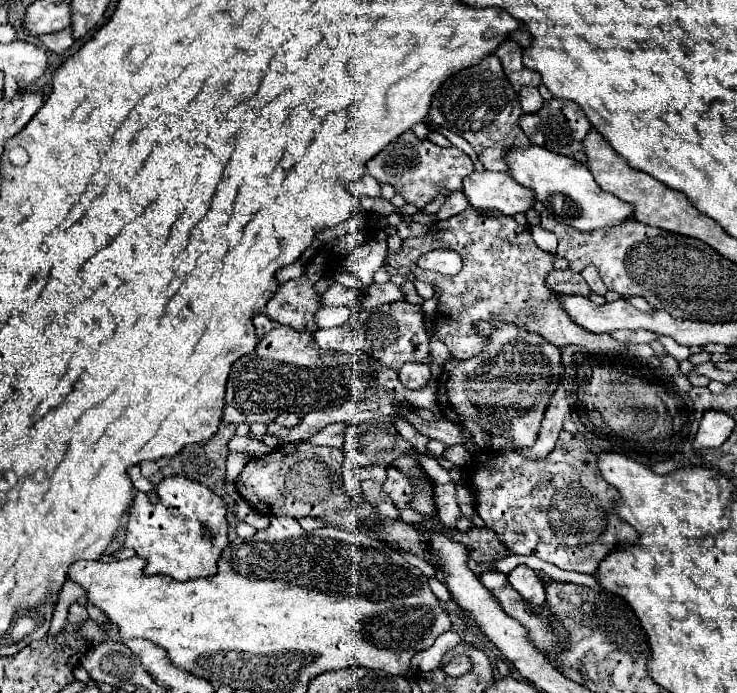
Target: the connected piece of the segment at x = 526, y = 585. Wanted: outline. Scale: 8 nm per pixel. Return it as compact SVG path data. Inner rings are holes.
M518 565L508 575L508 581L532 609L540 609L544 605L544 587L542 587L542 579L538 577L536 571L532 571L526 565Z

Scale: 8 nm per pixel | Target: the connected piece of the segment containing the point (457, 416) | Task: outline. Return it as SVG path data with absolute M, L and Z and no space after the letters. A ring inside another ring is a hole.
M478 321L478 329L484 335L490 335L490 343L486 349L474 359L448 359L442 367L442 375L438 377L438 405L446 419L452 423L462 423L466 417L472 417L486 433L498 433L510 437L518 447L530 447L536 441L540 423L544 419L544 411L548 407L550 397L560 385L560 349L540 335L518 329L514 323L488 323Z

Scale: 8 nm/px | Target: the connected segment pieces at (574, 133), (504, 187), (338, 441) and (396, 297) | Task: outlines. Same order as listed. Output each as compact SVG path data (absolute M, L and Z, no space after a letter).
M562 99L546 101L540 111L530 113L530 115L522 115L518 125L528 135L532 145L544 147L544 149L554 151L558 155L574 155L574 153L582 151L582 139L586 137L588 129L592 127L580 105L576 105L572 101L562 101Z
M474 171L464 179L464 195L474 209L496 209L504 215L526 213L532 207L532 191L518 185L506 171Z
M332 423L332 425L326 425L322 431L318 431L312 439L312 443L316 445L328 445L328 447L342 447L344 443L344 431L348 429L348 425L344 423Z
M374 283L368 289L368 297L364 299L364 307L380 307L384 303L404 301L404 293L394 283Z

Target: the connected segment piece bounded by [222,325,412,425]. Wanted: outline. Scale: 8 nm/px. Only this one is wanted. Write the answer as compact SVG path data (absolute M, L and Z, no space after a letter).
M274 327L258 345L256 351L250 355L240 357L230 371L228 385L226 385L226 403L222 411L222 423L242 425L242 423L264 423L270 425L276 415L280 413L298 413L306 415L316 409L336 407L348 401L362 401L362 399L374 399L378 391L398 391L402 397L410 397L412 391L402 387L398 373L390 371L388 367L382 367L374 357L368 357L364 351L356 353L324 353L316 343L312 333L308 331L294 331L290 327Z

